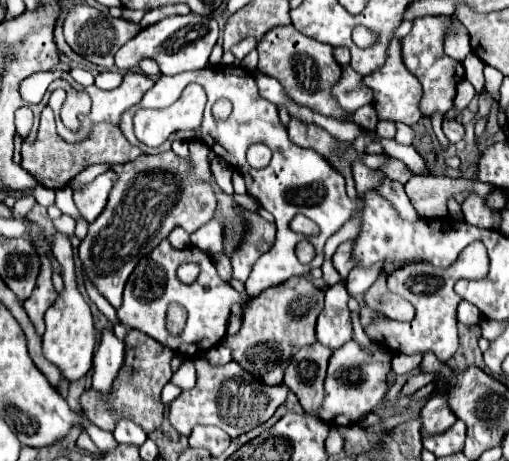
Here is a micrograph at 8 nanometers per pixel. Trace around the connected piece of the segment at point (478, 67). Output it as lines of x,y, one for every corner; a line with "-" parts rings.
472,52
466,56
466,60
464,60
464,70
466,70
466,80
476,88
476,92
480,94
482,92
482,88
484,88
484,74
482,74
482,68
484,68
484,64
482,64
482,60
478,60

